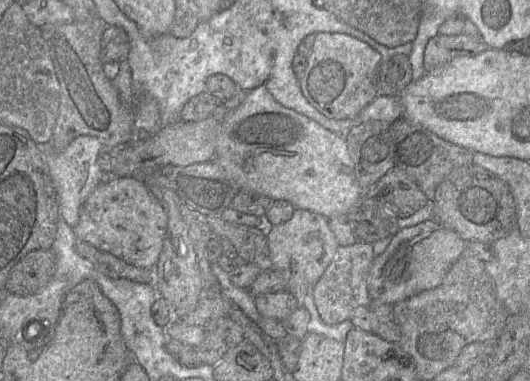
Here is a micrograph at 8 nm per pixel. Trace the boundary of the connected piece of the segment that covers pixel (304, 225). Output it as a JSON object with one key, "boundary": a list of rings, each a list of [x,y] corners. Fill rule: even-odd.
{"boundary":[[[295,208],[292,217],[267,229],[268,257],[265,268],[281,271],[288,280],[287,290],[302,306],[302,299],[324,274],[332,262],[339,244],[329,226],[329,220],[321,214],[306,209]]]}

